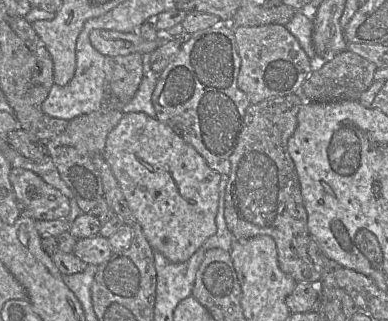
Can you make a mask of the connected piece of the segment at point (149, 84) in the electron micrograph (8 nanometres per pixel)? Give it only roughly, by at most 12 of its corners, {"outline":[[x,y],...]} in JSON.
{"outline":[[142,54],[143,75],[133,98],[120,109],[156,118],[152,103],[158,75],[150,54]]}

